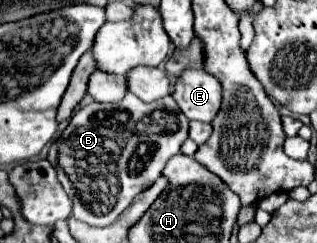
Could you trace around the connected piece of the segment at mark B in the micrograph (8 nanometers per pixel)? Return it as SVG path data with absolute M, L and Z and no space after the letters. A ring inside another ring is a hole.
M128 92L128 96L124 96L120 104L92 102L80 108L72 116L70 124L64 128L60 138L52 142L48 162L54 166L62 188L72 200L72 216L90 226L108 226L130 206L136 194L152 186L154 180L162 176L166 160L180 152L180 146L186 138L188 118L180 112L172 96L146 104L138 96Z

